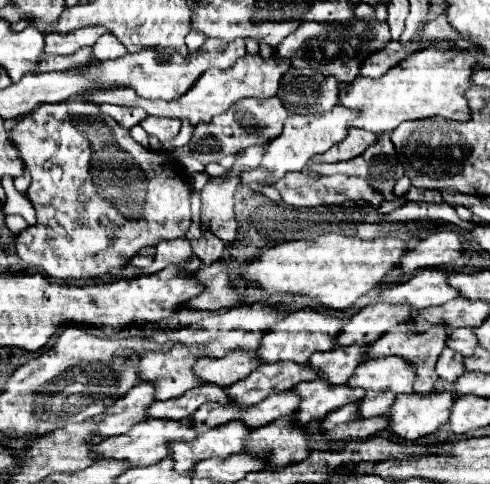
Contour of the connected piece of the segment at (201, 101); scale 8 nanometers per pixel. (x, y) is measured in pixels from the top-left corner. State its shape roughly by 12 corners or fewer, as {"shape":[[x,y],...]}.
{"shape":[[246,54],[210,68],[176,102],[132,88],[84,100],[140,106],[150,116],[208,124],[242,98],[276,96],[288,58]]}

